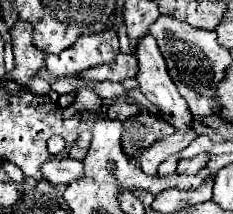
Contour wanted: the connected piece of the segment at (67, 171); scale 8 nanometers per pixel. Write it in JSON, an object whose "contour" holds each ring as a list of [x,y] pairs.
{"contour":[[[63,158],[63,160],[51,160],[43,164],[41,168],[43,178],[55,186],[67,186],[71,180],[77,180],[83,176],[83,162],[73,160],[73,158]]]}

